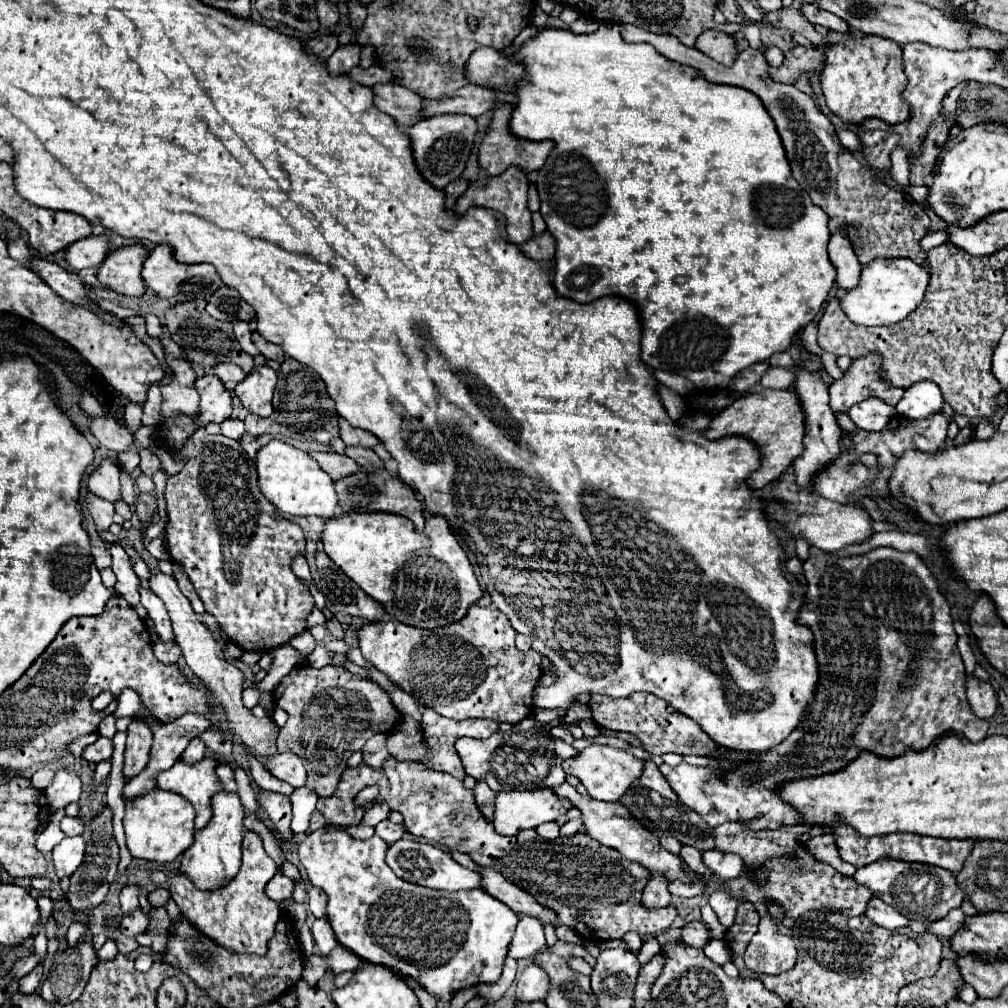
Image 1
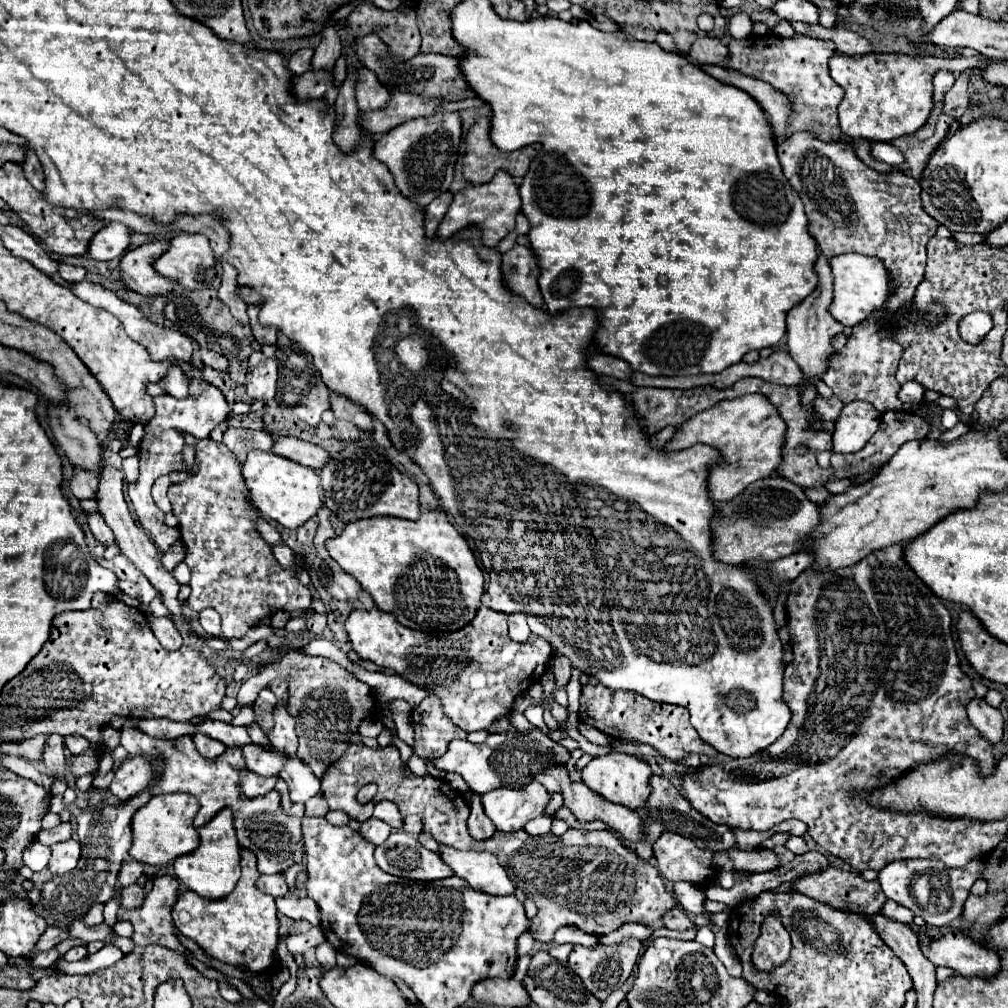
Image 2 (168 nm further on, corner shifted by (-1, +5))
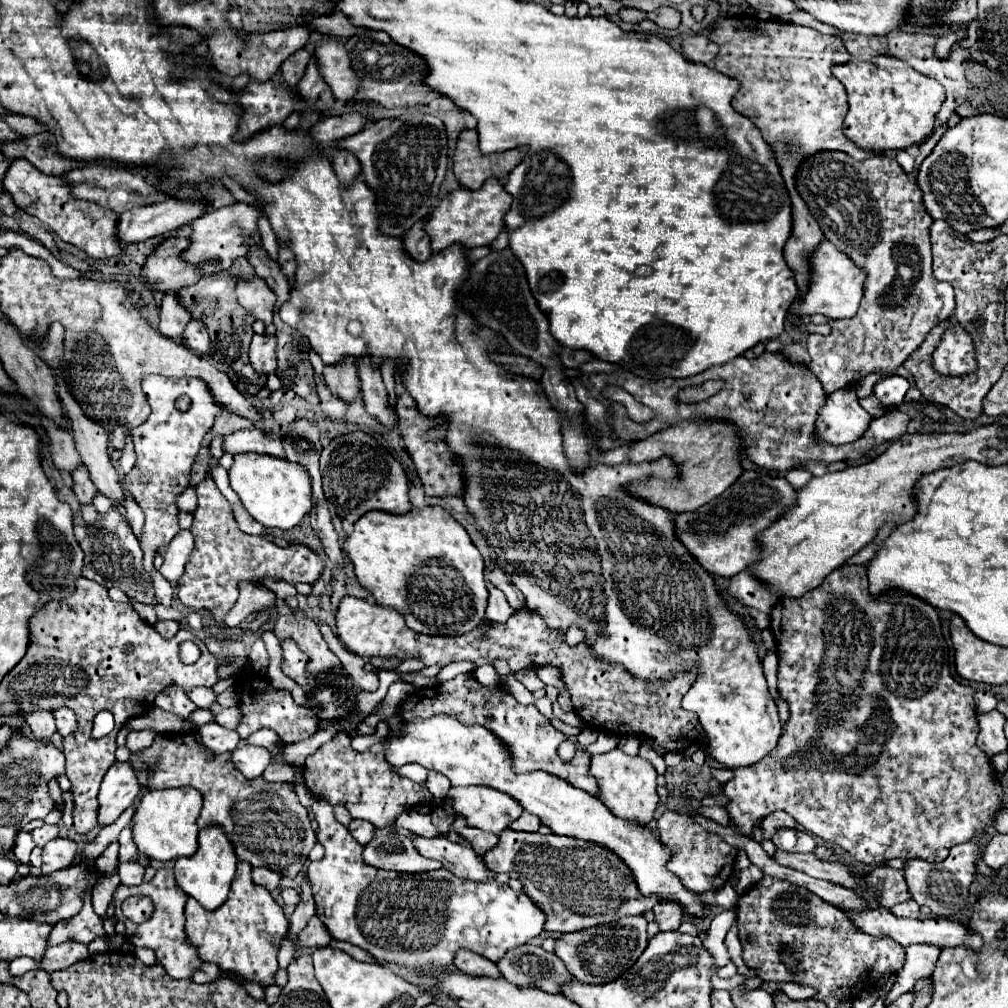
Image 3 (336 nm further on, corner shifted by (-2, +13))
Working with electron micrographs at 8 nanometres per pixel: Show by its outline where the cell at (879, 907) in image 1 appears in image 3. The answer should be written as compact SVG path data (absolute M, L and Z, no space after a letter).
M908 899L908 901L900 903L900 905L894 905L890 911L892 911L896 917L912 917L912 919L918 919L918 917L920 917L920 907L918 907L918 903L912 901L912 899Z

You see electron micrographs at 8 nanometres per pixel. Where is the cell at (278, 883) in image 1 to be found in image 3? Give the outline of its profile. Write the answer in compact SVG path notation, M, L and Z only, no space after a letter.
M264 867L252 869L252 881L254 881L256 885L266 887L268 891L276 889L276 887L280 885L280 879L282 879L282 875L276 873L276 871L272 871L272 869L264 869Z

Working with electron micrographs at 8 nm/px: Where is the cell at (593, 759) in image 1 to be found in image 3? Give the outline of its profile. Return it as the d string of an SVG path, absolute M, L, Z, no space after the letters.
M612 749L604 755L594 755L590 761L590 773L598 781L600 801L612 809L616 817L636 819L640 823L650 823L654 817L654 809L658 805L656 793L656 769L650 761L642 757L630 757L620 749Z

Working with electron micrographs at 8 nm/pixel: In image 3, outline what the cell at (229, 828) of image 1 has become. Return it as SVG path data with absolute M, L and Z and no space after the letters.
M208 825L208 829L200 829L198 835L198 851L192 857L180 857L174 863L174 875L178 887L194 897L204 909L216 909L220 903L226 901L230 883L236 875L238 857L232 849L232 843L228 841L228 835L220 829L220 825Z

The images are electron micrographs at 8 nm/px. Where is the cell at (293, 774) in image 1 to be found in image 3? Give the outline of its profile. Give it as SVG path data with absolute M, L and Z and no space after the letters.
M240 743L238 749L234 749L232 753L232 761L242 775L246 775L248 779L256 779L272 763L272 753L264 747Z

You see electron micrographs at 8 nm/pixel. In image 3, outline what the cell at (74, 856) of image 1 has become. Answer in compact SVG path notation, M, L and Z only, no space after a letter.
M52 839L44 845L44 853L42 853L42 873L44 875L50 875L58 869L64 869L64 867L70 867L76 859L76 853L78 853L78 845L76 841L72 839Z

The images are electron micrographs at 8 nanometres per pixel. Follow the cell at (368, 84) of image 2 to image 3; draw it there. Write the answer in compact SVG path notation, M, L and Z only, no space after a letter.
M328 41L314 49L320 73L340 101L352 99L360 91L360 77L352 69L352 61L342 41Z

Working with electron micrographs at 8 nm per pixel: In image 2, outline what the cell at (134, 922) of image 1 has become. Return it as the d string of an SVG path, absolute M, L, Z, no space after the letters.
M133 883L133 885L129 885L129 887L125 887L125 889L121 891L121 905L123 905L125 909L137 909L137 907L141 905L143 897L145 897L143 887L139 887L137 883Z

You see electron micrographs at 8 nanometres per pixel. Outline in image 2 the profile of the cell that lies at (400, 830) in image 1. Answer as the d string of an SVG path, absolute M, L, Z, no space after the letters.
M369 819L369 821L365 821L365 823L361 823L361 827L359 827L359 835L365 839L365 841L369 841L369 843L373 843L373 845L381 845L387 837L389 837L389 833L391 833L393 829L387 825L387 823L383 823L383 821L379 821L379 819Z

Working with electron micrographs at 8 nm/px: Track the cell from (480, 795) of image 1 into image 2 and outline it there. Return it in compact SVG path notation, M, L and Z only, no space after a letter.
M473 795L467 829L469 829L469 835L475 837L477 841L485 841L485 839L493 837L493 833L495 833L495 825L491 825L491 819L483 813L483 805L479 805L479 795Z

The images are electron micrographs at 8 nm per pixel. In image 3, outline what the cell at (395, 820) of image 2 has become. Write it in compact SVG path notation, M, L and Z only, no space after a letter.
M416 809L404 811L398 819L396 819L396 827L400 829L408 829L412 833L418 833L422 837L436 837L440 835L436 831L436 827L430 823L430 815L428 813L418 813Z

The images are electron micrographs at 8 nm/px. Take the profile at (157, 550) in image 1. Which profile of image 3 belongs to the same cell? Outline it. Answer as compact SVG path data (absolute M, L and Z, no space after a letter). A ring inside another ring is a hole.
M150 375L142 381L142 389L148 399L148 405L152 407L152 413L146 419L146 423L132 429L132 441L134 441L138 459L132 471L124 477L124 487L130 491L130 495L136 499L136 503L142 507L146 515L140 547L144 551L144 569L152 577L156 601L170 607L174 597L174 587L154 567L154 555L164 545L168 545L172 537L180 531L176 521L176 513L178 513L176 495L190 483L190 469L194 465L198 451L202 449L204 435L214 425L220 405L216 405L208 385L200 379L190 379L190 377L174 379L174 377ZM180 397L190 399L190 407L186 411L180 411L176 407L176 401Z

